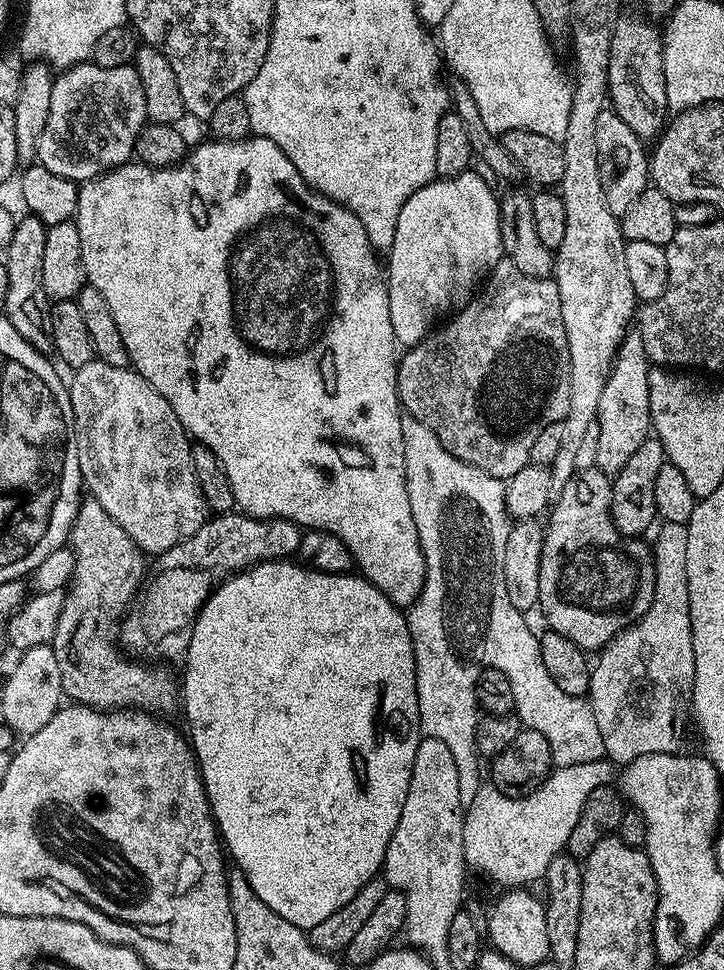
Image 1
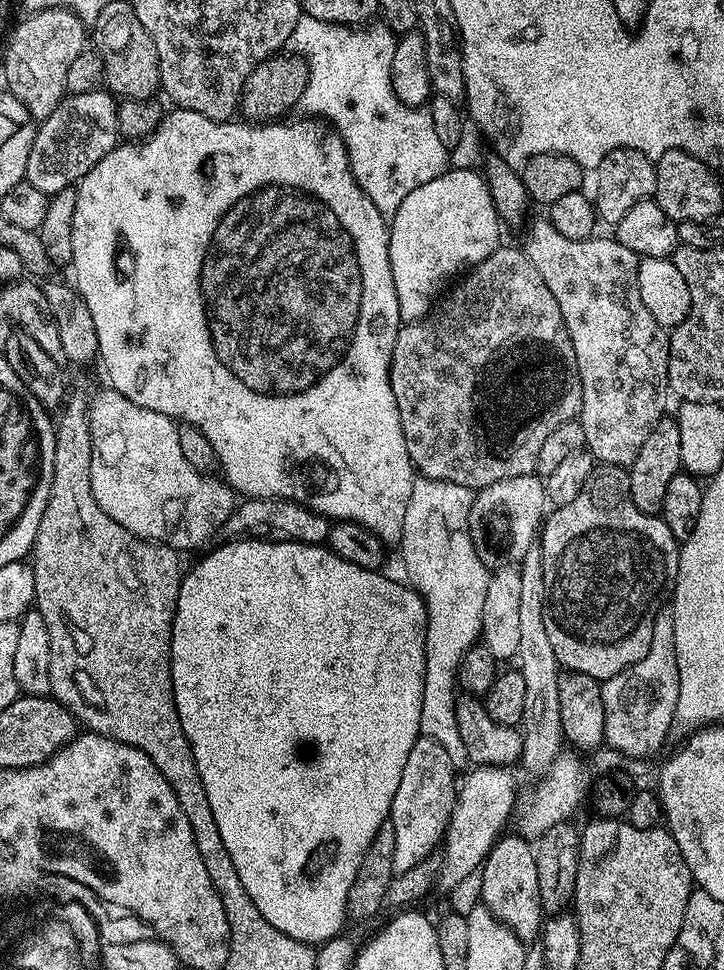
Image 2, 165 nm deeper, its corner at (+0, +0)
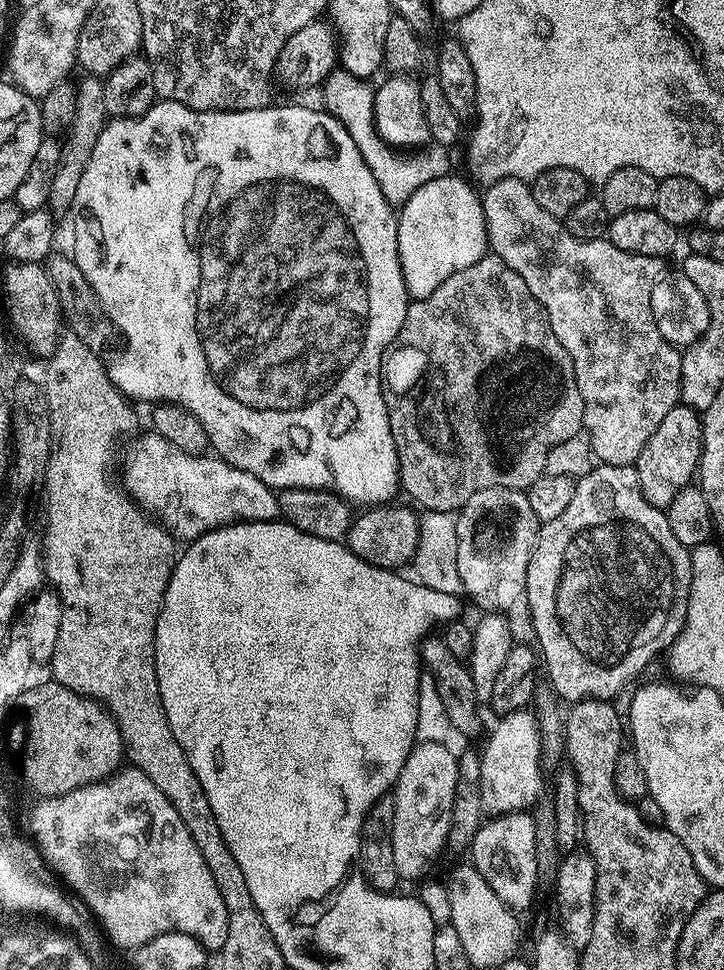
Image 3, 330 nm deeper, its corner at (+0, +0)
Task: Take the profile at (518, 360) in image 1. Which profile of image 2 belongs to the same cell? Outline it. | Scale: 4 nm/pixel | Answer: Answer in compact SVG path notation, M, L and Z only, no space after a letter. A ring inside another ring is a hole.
M507 246L495 248L490 258L477 264L460 282L461 284L452 293L449 291L423 320L414 320L401 327L392 351L390 386L394 390L394 402L398 402L406 450L412 459L413 469L420 476L428 476L431 480L445 480L458 486L479 490L494 482L502 482L502 478L518 478L535 473L538 449L541 448L542 442L546 442L546 437L555 428L562 426L562 422L579 417L582 406L582 382L574 358L574 346L570 342L570 334L562 318L562 310L558 310L558 302L554 294L550 294L550 286L542 282L542 274L538 274L534 262L530 262L527 251L520 249L519 252L518 249Z

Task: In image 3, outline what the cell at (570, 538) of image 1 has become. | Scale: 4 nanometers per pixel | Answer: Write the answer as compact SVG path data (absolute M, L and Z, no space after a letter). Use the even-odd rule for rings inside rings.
M597 463L590 474L579 477L575 481L574 498L570 498L570 506L558 514L558 518L547 521L537 531L536 545L530 558L530 566L526 574L526 604L532 615L532 628L536 631L536 640L540 643L539 655L542 657L542 668L548 671L547 683L557 697L564 702L575 702L591 698L593 700L611 701L612 695L623 686L627 680L632 680L660 651L671 649L684 623L684 615L688 609L688 595L690 594L690 578L692 577L692 558L690 550L674 538L674 530L670 530L667 515L661 509L650 506L638 486L638 474L631 464L626 466L610 466Z

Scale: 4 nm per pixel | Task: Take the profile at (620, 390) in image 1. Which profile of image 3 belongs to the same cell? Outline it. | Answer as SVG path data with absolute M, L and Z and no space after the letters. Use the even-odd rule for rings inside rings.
M506 178L487 185L482 192L482 203L491 255L502 258L506 267L514 270L514 274L518 274L522 278L522 282L526 282L526 286L530 286L530 294L534 294L536 301L544 308L548 325L554 330L554 338L558 338L558 342L562 342L562 346L566 346L566 350L572 355L574 378L578 382L578 394L582 394L582 402L584 403L583 431L590 434L590 442L594 446L597 461L610 466L635 465L638 454L642 454L642 446L646 446L646 442L650 440L650 434L654 434L654 430L658 430L662 418L666 418L666 414L670 414L670 410L674 410L674 406L681 403L680 357L682 352L677 345L666 342L666 338L662 338L662 330L658 330L658 326L654 322L654 314L650 310L652 286L665 271L665 261L658 256L643 256L642 254L630 254L626 250L618 250L618 246L614 246L607 238L599 240L574 238L566 230L561 217L549 214L547 210L542 210L542 206L538 206L538 202L534 202L532 189L523 180Z

